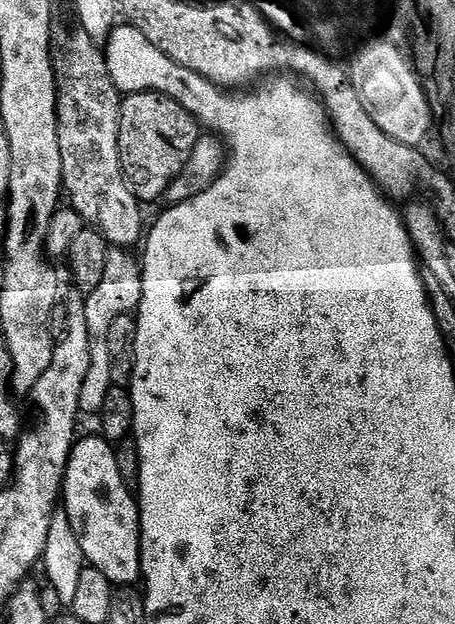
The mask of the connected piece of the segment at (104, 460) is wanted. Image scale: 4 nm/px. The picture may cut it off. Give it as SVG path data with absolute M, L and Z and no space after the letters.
M98 434L80 438L71 449L69 465L63 478L61 505L81 541L84 560L97 568L116 588L140 582L141 525L139 504L132 488L121 481L117 470L115 447Z

